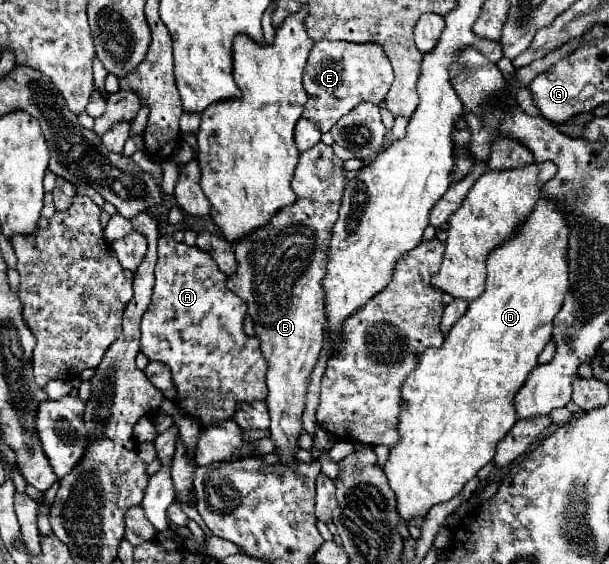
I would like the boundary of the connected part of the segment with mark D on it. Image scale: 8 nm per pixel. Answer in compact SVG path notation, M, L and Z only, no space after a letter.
M540 195L536 209L518 233L488 255L486 291L468 305L464 317L450 329L440 349L426 349L420 355L416 369L400 387L400 441L390 449L388 461L382 467L388 485L396 495L396 511L404 521L426 517L430 507L450 501L476 473L492 461L496 443L510 433L516 423L514 395L524 385L528 373L538 365L538 355L552 337L552 319L560 311L568 289L566 271L566 239L568 225L562 209Z

